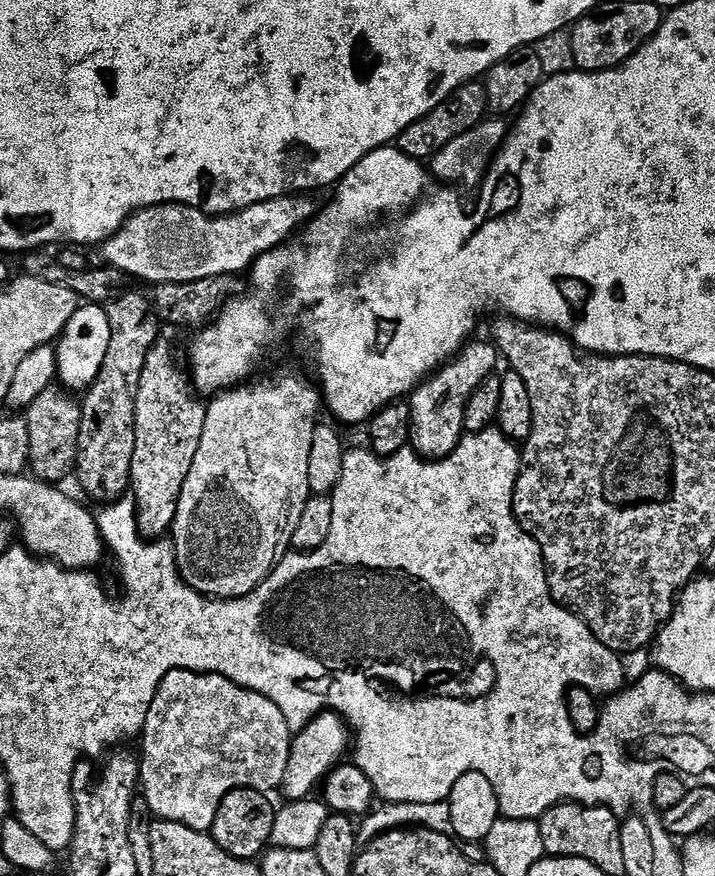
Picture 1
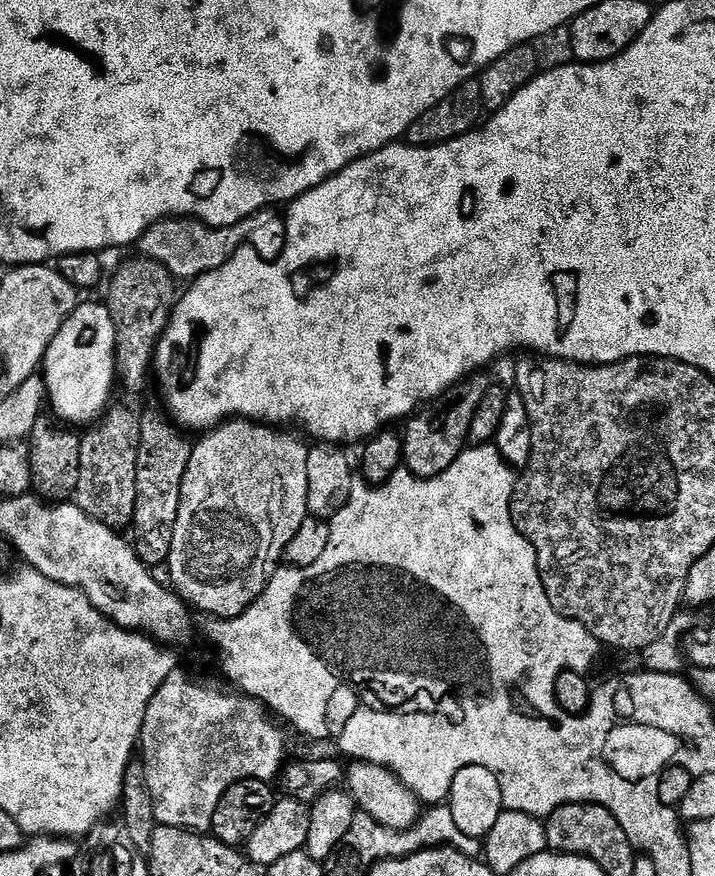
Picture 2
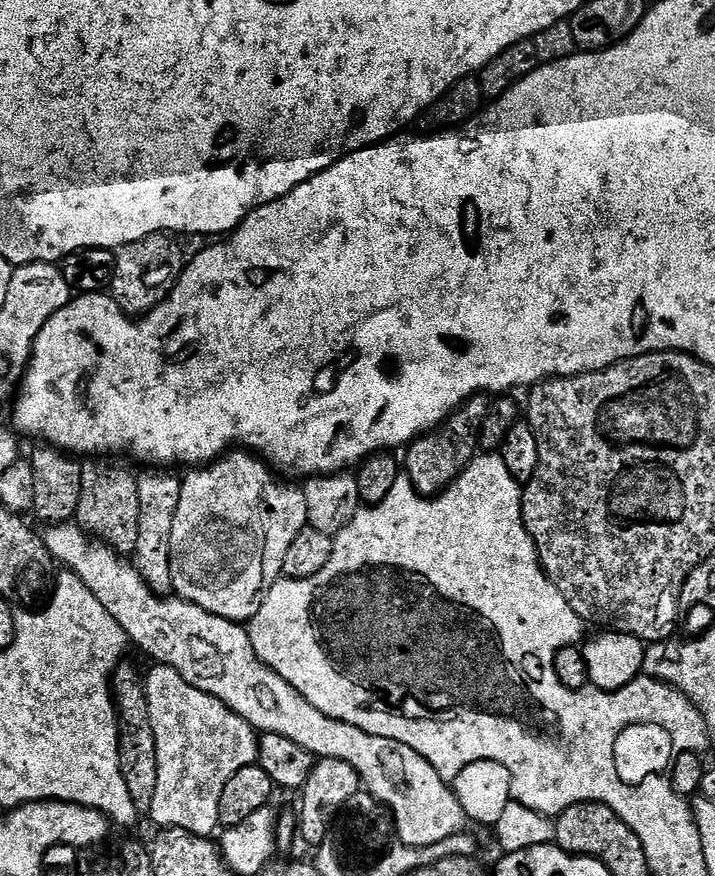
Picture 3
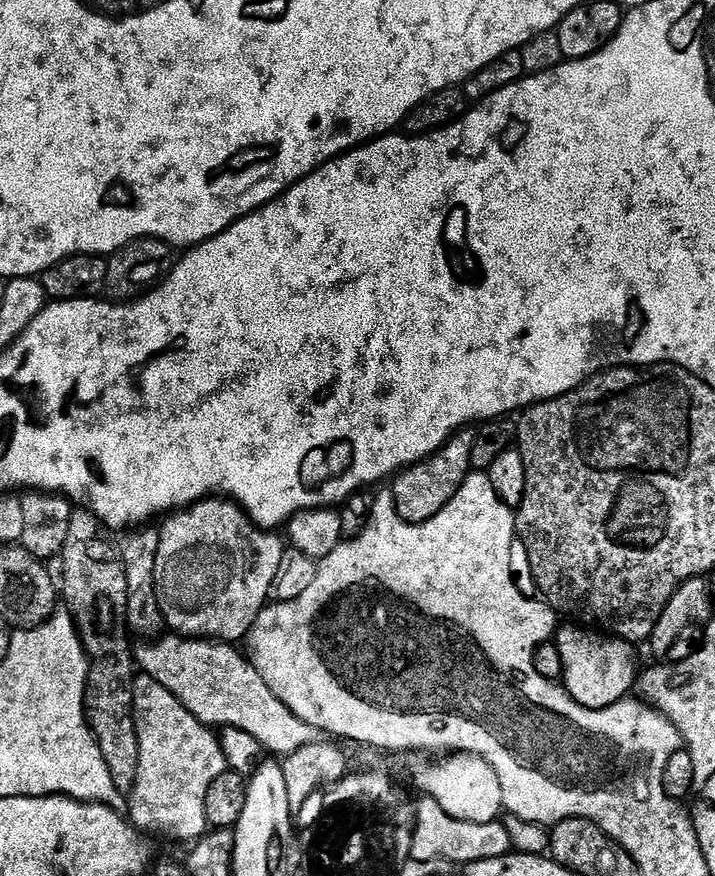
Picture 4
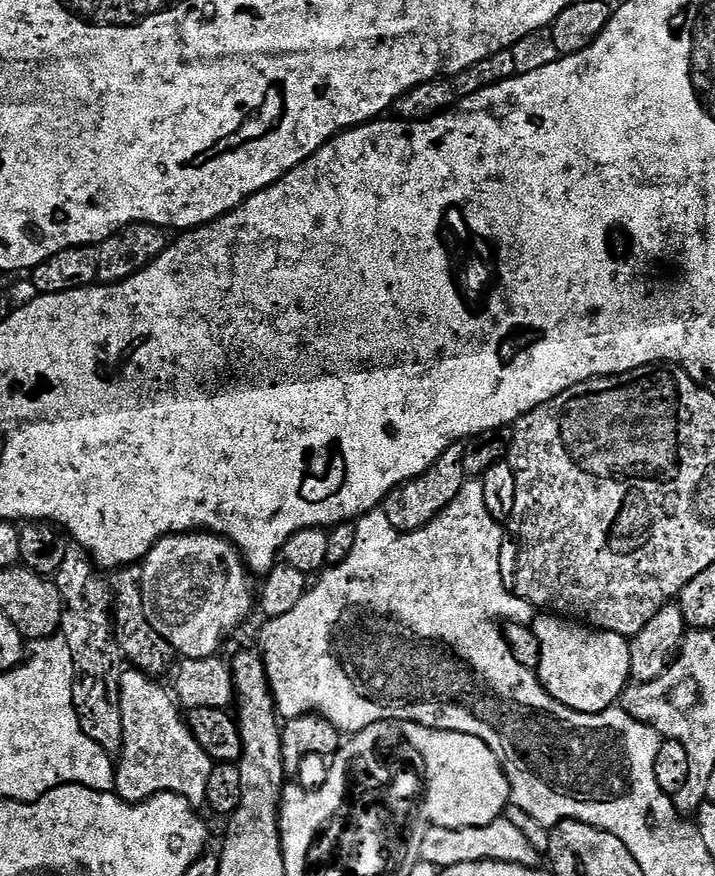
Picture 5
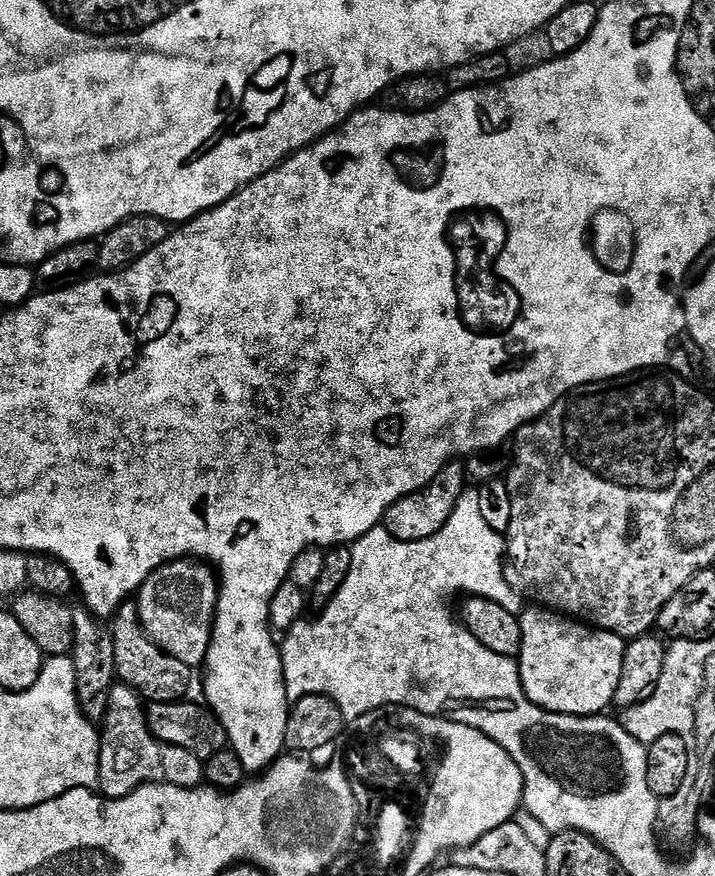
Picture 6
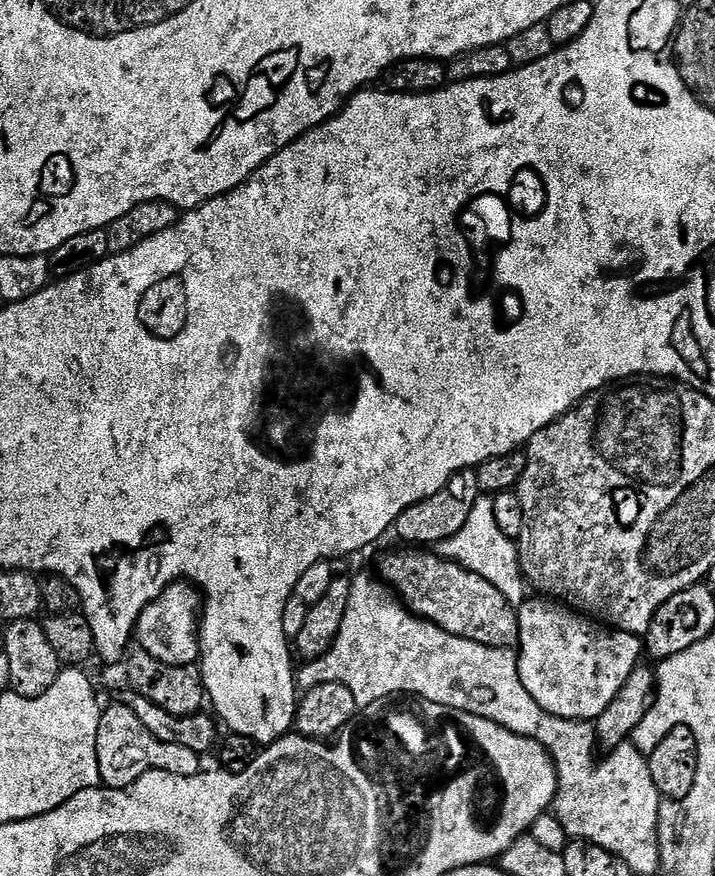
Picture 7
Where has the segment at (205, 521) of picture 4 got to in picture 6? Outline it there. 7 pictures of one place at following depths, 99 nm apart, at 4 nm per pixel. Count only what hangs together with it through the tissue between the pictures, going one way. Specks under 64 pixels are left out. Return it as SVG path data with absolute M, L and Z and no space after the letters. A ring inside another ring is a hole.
M199 558L163 564L138 593L140 620L148 635L161 649L193 666L207 661L220 604L217 573Z

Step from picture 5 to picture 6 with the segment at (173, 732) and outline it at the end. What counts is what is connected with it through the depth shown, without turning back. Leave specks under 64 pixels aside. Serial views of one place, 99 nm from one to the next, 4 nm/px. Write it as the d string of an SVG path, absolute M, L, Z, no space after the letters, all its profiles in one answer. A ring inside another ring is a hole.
M117 683L111 690L108 699L108 713L106 724L108 729L103 729L102 745L100 747L100 778L99 791L108 798L129 796L131 792L141 788L143 784L173 784L179 788L199 788L206 780L206 764L196 753L178 745L167 744L156 736L150 723L149 713L144 712L141 693L137 689L123 683Z

